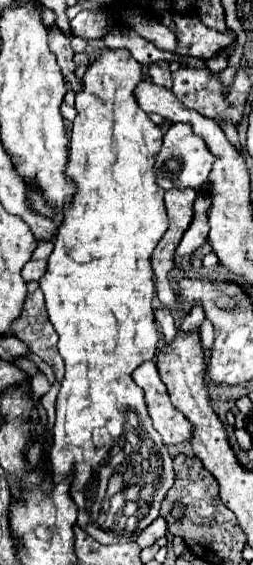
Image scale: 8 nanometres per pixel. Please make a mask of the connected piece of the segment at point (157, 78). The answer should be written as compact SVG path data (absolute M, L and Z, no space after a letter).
M156 61L156 63L150 63L148 65L148 73L150 73L150 79L154 85L162 85L162 87L172 87L172 81L170 81L170 63L168 61Z

